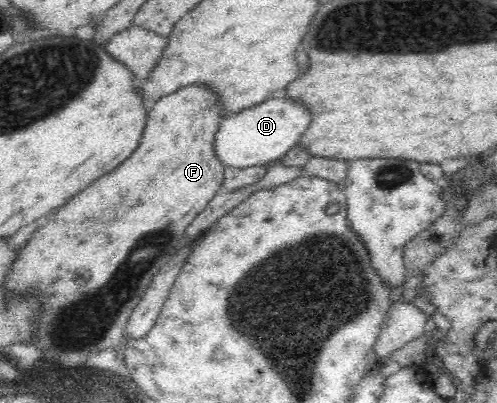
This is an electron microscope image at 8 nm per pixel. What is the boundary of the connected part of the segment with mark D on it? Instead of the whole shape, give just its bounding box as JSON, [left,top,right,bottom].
[213,93,313,168]

